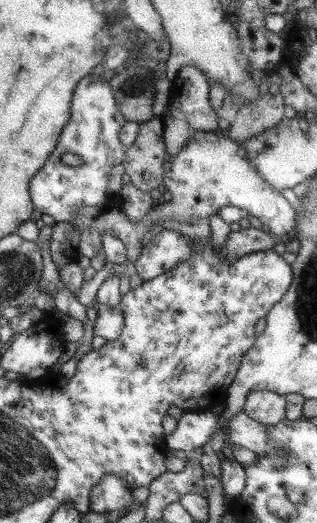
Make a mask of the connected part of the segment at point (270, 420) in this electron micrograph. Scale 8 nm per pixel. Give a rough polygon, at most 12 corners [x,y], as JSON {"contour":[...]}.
{"contour":[[246,396],[242,412],[264,426],[285,419],[284,397]]}

